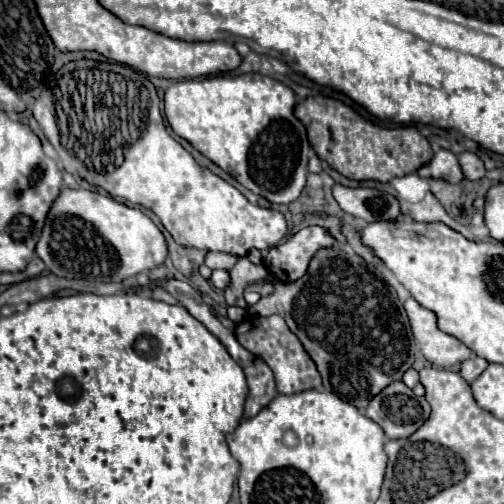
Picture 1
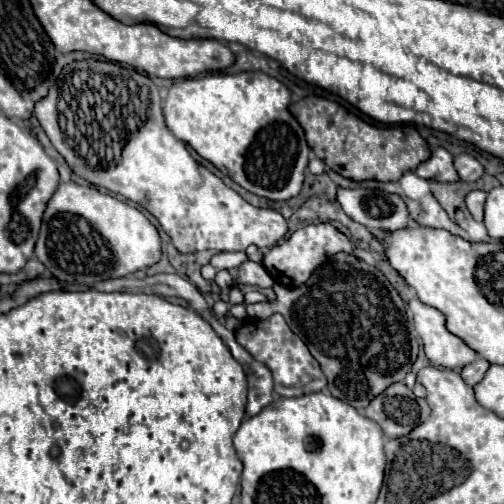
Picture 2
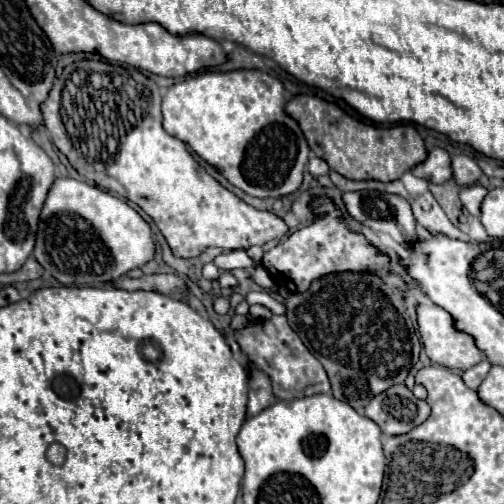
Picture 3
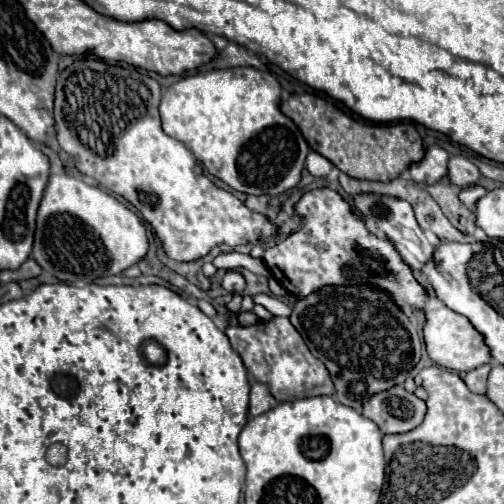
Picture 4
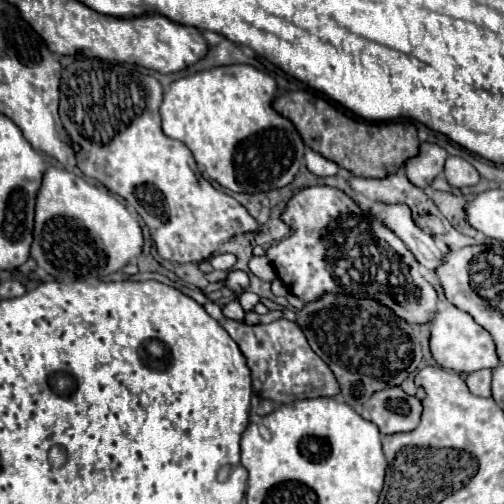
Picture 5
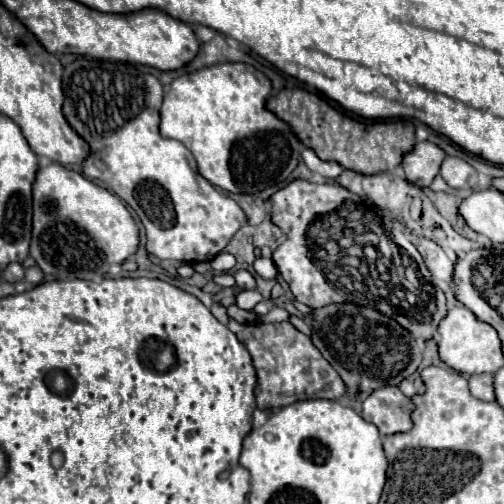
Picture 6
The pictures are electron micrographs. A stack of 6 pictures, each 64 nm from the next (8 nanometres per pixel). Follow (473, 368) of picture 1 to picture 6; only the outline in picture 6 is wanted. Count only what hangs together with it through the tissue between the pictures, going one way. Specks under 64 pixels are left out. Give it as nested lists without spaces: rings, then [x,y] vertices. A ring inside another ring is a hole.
[[[474,374],[474,376],[470,376],[468,382],[470,382],[472,396],[476,396],[478,400],[484,400],[484,402],[494,402],[496,400],[492,374]]]

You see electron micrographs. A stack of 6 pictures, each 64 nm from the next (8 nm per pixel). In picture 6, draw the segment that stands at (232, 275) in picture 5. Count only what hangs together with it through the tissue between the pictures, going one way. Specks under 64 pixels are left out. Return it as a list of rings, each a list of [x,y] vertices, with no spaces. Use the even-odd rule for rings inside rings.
[[[238,270],[234,274],[234,278],[236,278],[236,286],[240,290],[254,290],[256,288],[256,280],[254,280],[254,276],[248,270]]]

